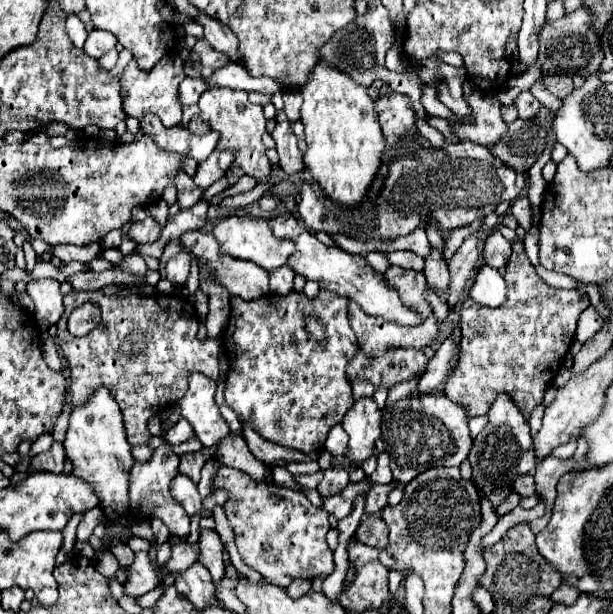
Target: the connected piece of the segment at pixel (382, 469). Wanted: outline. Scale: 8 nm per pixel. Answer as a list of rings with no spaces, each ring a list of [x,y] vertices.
[[[380,453],[378,455],[378,469],[372,473],[372,479],[370,479],[374,485],[388,485],[392,483],[392,471],[390,471],[390,465],[388,465],[388,453]]]

